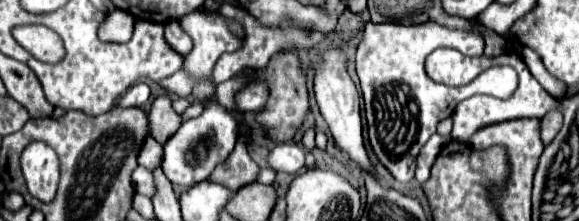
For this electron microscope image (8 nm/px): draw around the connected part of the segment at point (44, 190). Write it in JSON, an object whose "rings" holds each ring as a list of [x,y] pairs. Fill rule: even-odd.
{"rings":[[[34,141],[23,150],[20,163],[28,190],[42,202],[50,202],[56,194],[60,178],[56,152],[50,146]]]}

